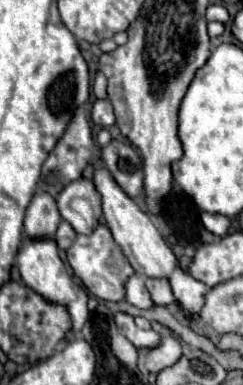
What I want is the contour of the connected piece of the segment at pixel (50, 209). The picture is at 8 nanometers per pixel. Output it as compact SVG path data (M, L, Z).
M36 194L26 210L24 236L30 238L52 238L60 222L56 200L50 194Z

